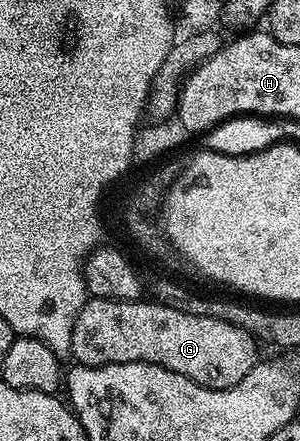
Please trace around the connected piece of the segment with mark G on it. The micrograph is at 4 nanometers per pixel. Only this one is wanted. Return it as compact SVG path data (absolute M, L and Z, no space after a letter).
M91 298L83 307L77 316L77 320L73 324L73 340L71 341L70 357L74 359L80 366L108 366L111 362L148 362L149 364L157 364L169 368L173 372L183 374L189 380L193 380L202 386L208 386L214 390L224 390L233 384L237 384L241 380L245 380L245 376L249 376L249 372L255 367L256 362L260 361L260 347L257 345L257 339L249 332L245 332L245 328L237 328L233 324L225 324L225 320L213 320L209 316L193 316L186 314L177 309L176 306L159 302L147 302L148 300L140 300L138 302L114 302L113 300L105 300L104 298Z

